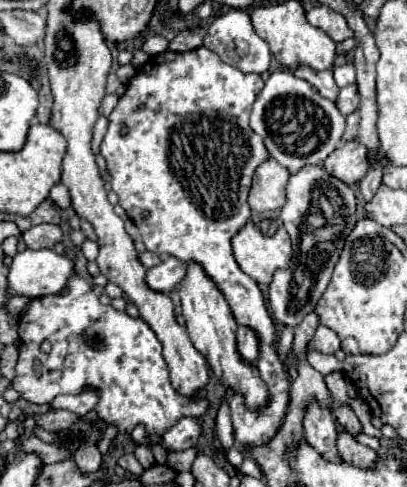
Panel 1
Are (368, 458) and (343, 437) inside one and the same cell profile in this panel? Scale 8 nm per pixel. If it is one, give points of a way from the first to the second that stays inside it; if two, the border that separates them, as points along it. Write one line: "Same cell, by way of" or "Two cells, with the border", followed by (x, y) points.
Same cell, by way of (355, 449)

